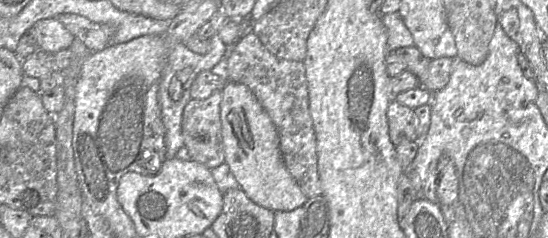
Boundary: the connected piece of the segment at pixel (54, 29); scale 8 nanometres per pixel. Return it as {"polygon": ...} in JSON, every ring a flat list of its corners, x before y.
{"polygon":[[57,18,41,19,32,28,36,33,40,49,49,54,68,49,75,39]]}

